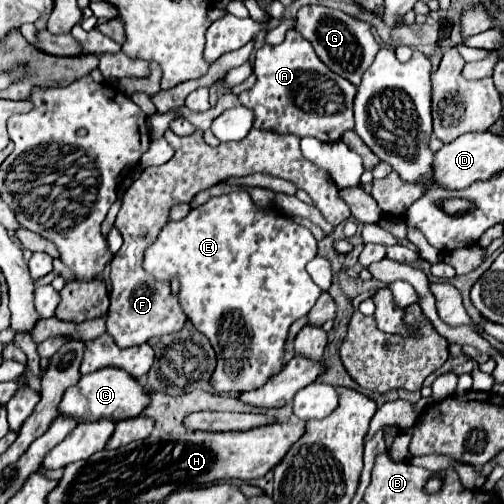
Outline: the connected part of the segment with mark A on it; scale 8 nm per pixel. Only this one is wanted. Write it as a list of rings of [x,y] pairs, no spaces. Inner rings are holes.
[[[294,27],[288,29],[286,39],[278,45],[264,45],[256,51],[254,63],[256,83],[252,89],[232,95],[226,93],[218,99],[216,107],[206,113],[192,113],[186,107],[172,109],[168,113],[154,113],[148,117],[148,131],[154,139],[160,139],[170,123],[178,117],[188,119],[198,129],[208,129],[210,121],[218,117],[218,113],[230,107],[246,107],[254,113],[254,127],[258,129],[274,129],[278,133],[294,133],[298,137],[314,137],[324,143],[338,141],[346,129],[354,127],[352,101],[356,95],[356,87],[344,77],[330,71],[320,57],[314,53],[310,41],[306,41]]]

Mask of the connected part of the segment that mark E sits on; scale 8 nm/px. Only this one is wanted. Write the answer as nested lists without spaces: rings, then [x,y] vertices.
[[[232,191],[212,197],[180,221],[168,221],[156,241],[144,251],[142,267],[156,281],[180,281],[180,307],[188,321],[210,339],[218,357],[216,373],[210,377],[212,387],[216,391],[242,393],[262,387],[270,375],[282,369],[280,361],[290,325],[304,317],[322,293],[304,269],[316,257],[316,251],[316,239],[306,227],[294,223],[272,205],[256,207],[246,191]]]

